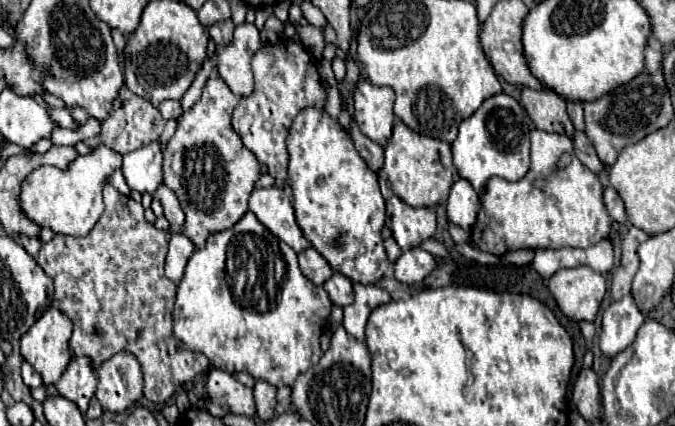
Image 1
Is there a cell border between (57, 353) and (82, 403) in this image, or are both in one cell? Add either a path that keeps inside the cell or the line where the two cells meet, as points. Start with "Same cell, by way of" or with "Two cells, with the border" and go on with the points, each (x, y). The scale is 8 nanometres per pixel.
Two cells, with the border (53, 387), (56, 385), (56, 382), (60, 380), (62, 374), (64, 374), (65, 369), (68, 367), (68, 364), (71, 362), (71, 360)

